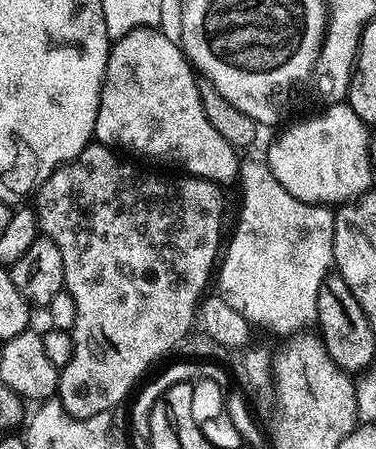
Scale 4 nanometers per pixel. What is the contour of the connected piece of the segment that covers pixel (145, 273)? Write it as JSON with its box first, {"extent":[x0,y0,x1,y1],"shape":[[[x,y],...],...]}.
{"extent":[34,142,224,420],"shape":[[[99,142],[87,144],[87,146],[84,147],[84,149],[81,150],[81,152],[75,156],[72,161],[70,161],[70,163],[64,164],[61,166],[61,168],[55,168],[50,174],[50,178],[46,178],[46,182],[40,185],[34,196],[34,201],[36,200],[36,202],[34,202],[34,209],[39,219],[39,231],[43,233],[43,235],[50,237],[54,242],[54,246],[58,246],[58,251],[62,253],[62,266],[64,267],[64,291],[70,294],[70,298],[74,298],[74,306],[78,306],[78,318],[76,319],[76,325],[73,326],[71,330],[72,340],[74,341],[74,354],[70,358],[70,362],[66,365],[66,367],[60,369],[60,387],[58,389],[58,399],[61,406],[63,406],[66,411],[68,411],[74,418],[78,420],[94,418],[94,414],[102,414],[103,412],[111,413],[113,411],[112,408],[118,407],[124,399],[127,401],[130,393],[137,387],[136,379],[138,379],[139,376],[142,375],[143,372],[146,371],[147,368],[159,358],[159,356],[166,355],[167,352],[175,346],[175,344],[180,344],[184,339],[187,338],[188,331],[191,330],[192,324],[194,328],[194,325],[197,323],[200,302],[204,299],[206,293],[209,291],[208,279],[210,279],[211,276],[213,279],[214,269],[218,264],[218,257],[222,252],[222,240],[220,244],[220,219],[222,219],[224,216],[224,196],[222,193],[220,193],[223,192],[221,185],[214,184],[210,180],[203,180],[197,176],[190,176],[187,174],[181,175],[179,177],[181,180],[163,180],[163,178],[160,176],[151,176],[151,174],[148,172],[139,172],[134,165],[127,164],[127,162],[124,160],[119,160],[119,158],[116,157],[112,152],[115,151],[113,151],[113,149],[106,144],[101,144]]]}

